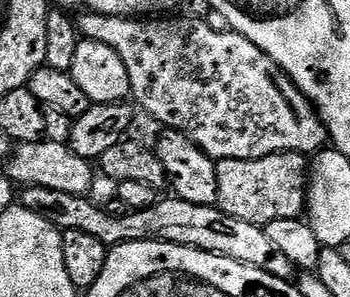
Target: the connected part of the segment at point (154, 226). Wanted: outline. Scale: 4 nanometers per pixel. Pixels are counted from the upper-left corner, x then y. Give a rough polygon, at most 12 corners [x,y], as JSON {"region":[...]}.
{"region":[[22,187],[21,206],[108,249],[195,247],[283,281],[292,261],[265,227],[216,205],[159,198],[112,217],[93,198]]}

